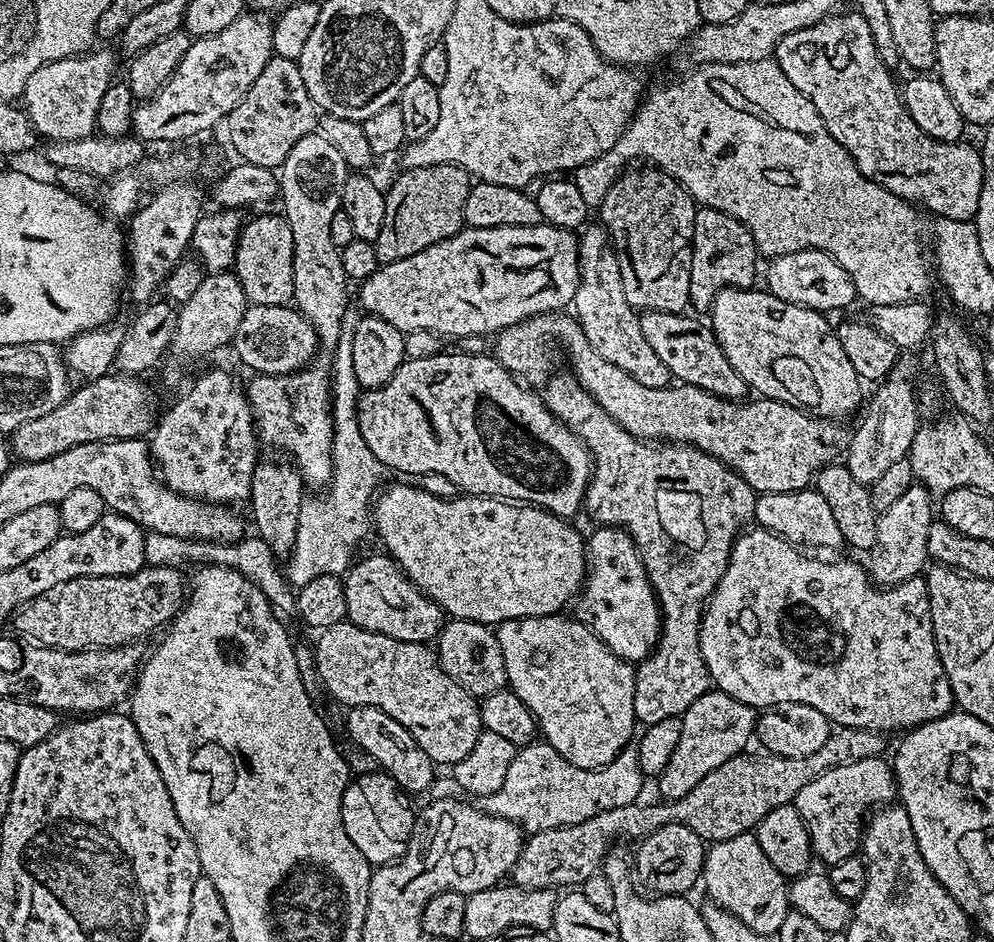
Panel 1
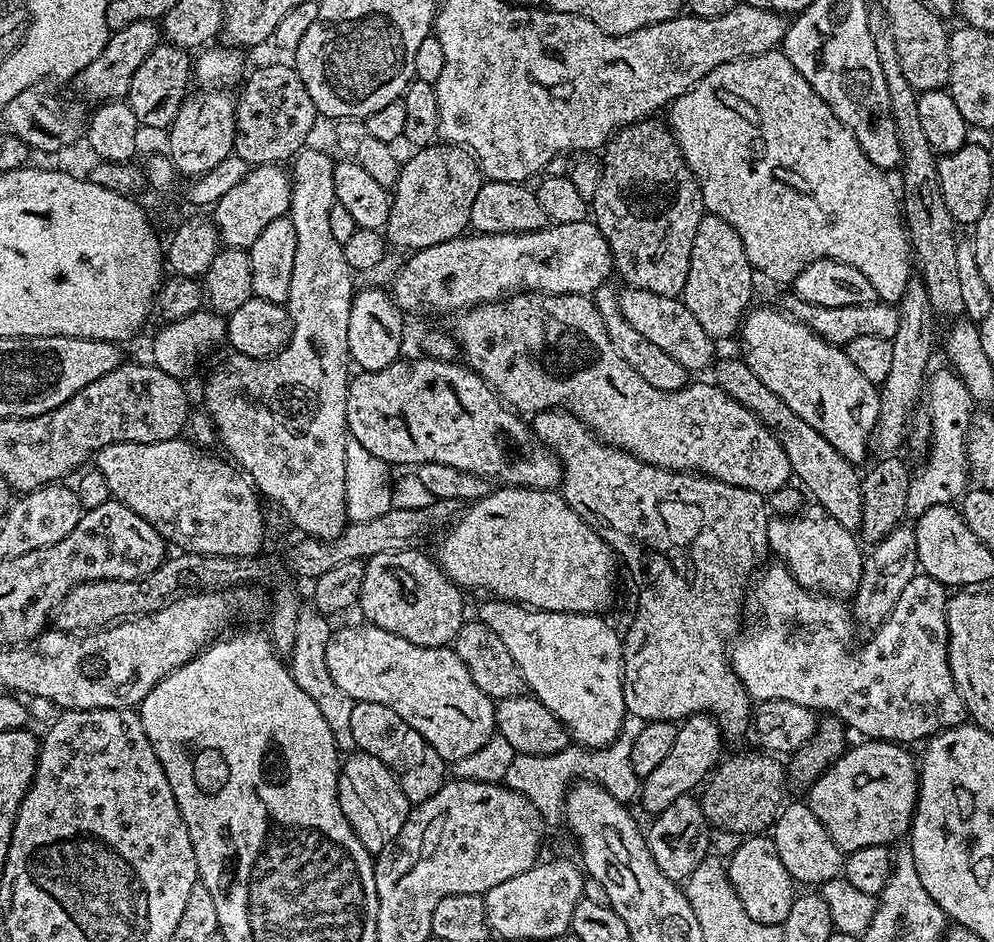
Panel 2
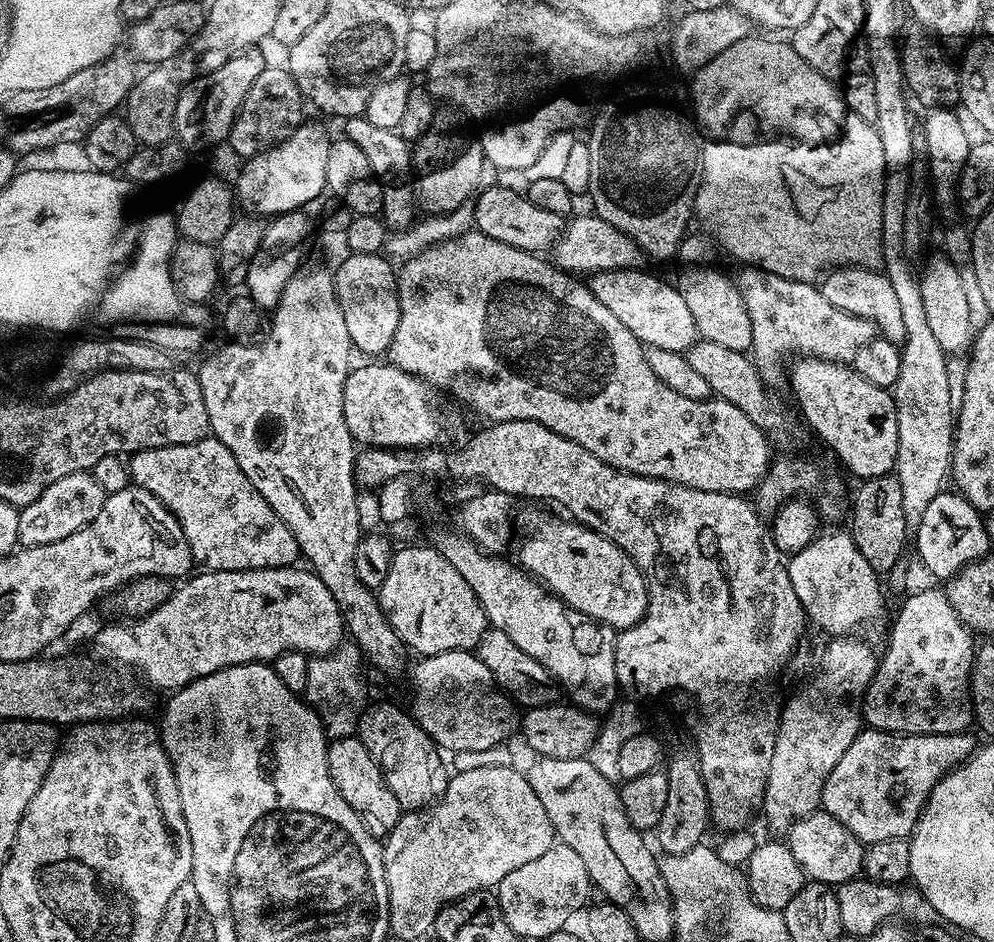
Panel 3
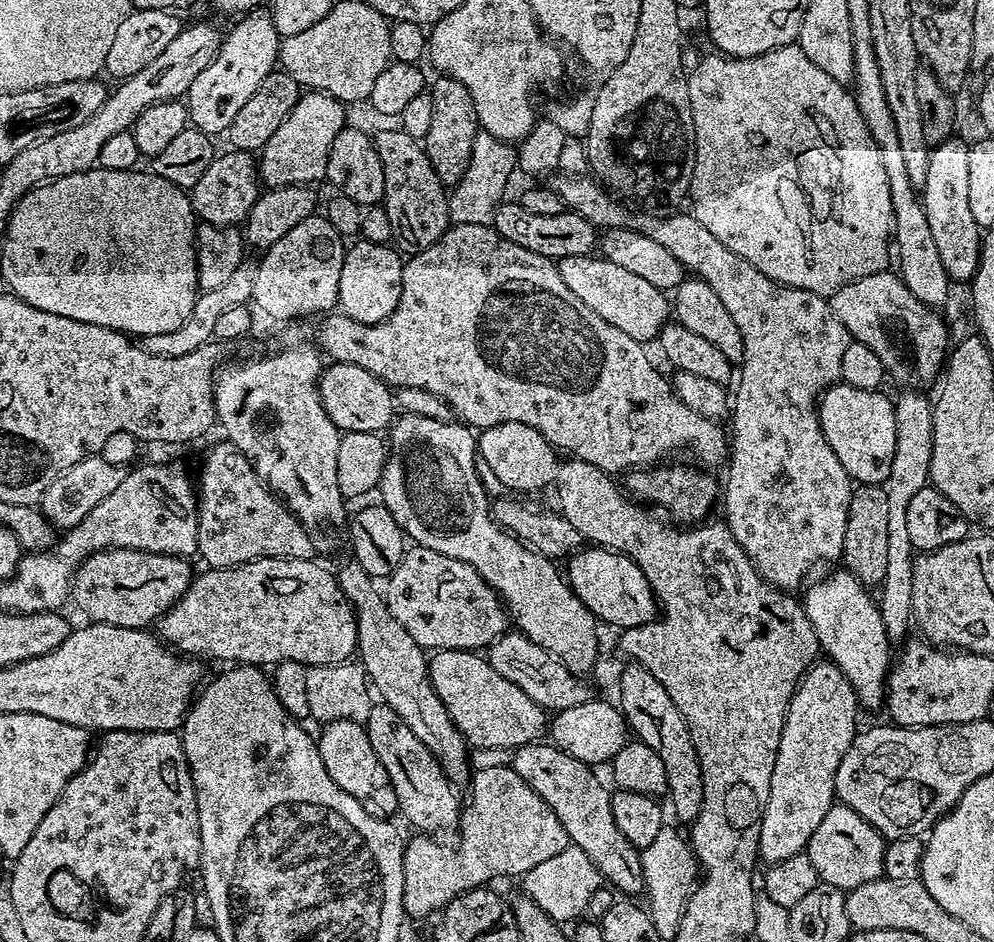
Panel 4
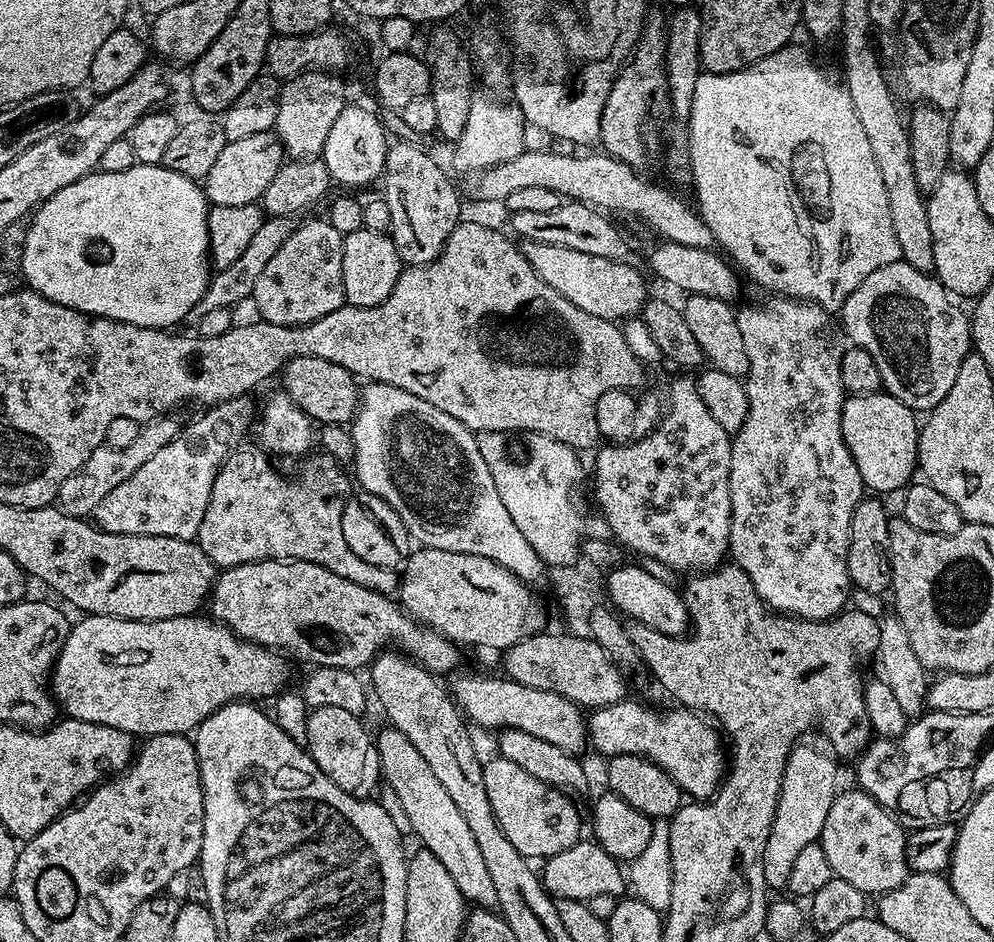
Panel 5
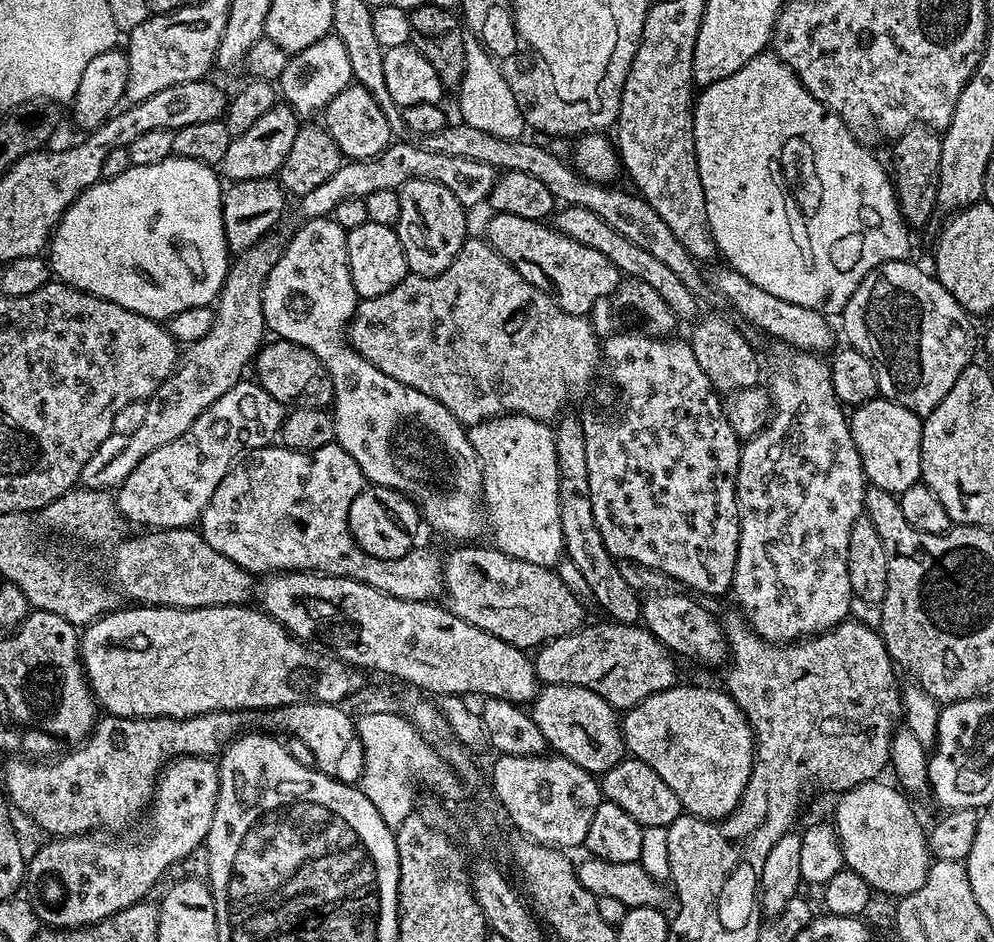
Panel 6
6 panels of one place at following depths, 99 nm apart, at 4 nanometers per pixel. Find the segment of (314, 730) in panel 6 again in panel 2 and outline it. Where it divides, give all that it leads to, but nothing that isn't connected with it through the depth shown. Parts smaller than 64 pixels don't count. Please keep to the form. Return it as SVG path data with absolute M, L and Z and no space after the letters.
M359 750L353 751L343 761L340 805L362 846L373 854L392 847L410 811L406 794L402 794L392 771L378 758Z

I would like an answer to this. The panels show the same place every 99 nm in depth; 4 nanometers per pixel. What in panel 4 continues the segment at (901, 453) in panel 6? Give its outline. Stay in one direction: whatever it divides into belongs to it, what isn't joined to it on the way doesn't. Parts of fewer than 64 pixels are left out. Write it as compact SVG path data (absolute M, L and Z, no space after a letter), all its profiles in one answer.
M837 382L825 391L818 401L820 410L820 424L823 426L826 438L842 466L846 466L848 475L857 485L883 485L888 479L894 462L896 450L896 405L893 397L883 396L883 391L862 390L843 382Z

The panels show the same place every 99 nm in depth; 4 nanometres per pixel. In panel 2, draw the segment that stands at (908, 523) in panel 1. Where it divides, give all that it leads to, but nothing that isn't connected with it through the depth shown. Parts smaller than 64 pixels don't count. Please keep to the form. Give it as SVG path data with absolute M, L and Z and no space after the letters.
M898 527L886 534L886 538L875 541L869 548L872 549L867 549L862 578L850 600L850 612L859 627L861 624L862 627L868 628L867 630L875 630L892 613L894 602L902 598L902 590L906 590L908 583L918 574L915 527Z

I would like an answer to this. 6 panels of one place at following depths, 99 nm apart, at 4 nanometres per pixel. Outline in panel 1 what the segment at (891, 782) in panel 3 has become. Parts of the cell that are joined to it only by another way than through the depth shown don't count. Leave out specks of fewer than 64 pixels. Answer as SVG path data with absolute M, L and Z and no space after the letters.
M875 756L862 758L862 762L850 762L850 766L834 766L834 770L818 774L814 782L806 782L806 786L798 790L794 801L796 809L808 831L813 857L821 860L824 866L857 855L862 848L866 817L870 810L891 805L897 799L894 768L886 761Z

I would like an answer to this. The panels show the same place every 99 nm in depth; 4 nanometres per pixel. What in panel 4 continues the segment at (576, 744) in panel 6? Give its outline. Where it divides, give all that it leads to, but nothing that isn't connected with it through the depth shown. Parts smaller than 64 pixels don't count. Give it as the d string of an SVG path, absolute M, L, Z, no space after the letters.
M462 648L437 651L428 662L428 676L432 680L442 706L450 714L454 726L464 735L473 749L518 749L523 744L534 744L545 735L550 720L546 709L514 682L502 678L483 655Z

